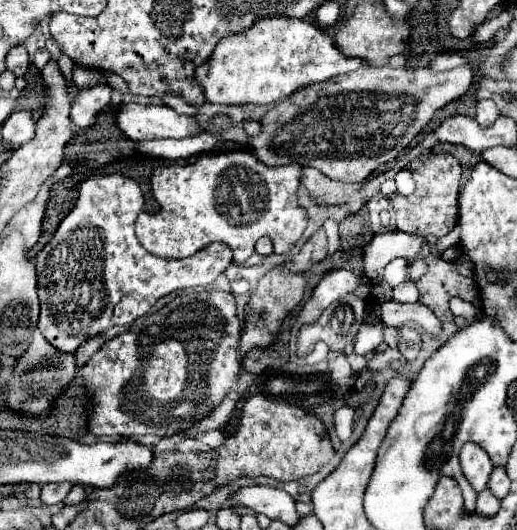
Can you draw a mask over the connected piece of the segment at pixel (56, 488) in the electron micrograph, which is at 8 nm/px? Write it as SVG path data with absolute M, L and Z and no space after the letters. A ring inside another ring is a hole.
M60 482L60 484L44 484L42 486L42 502L46 506L52 506L52 504L62 504L70 492L72 484L70 482Z

